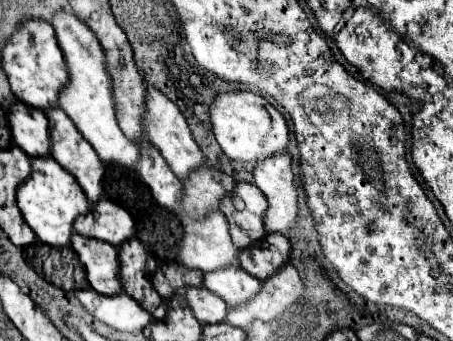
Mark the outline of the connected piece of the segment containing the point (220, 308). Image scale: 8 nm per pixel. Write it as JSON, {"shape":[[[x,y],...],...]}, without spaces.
{"shape":[[[187,289],[187,303],[201,325],[217,325],[227,317],[227,305],[221,297],[211,293],[209,289]]]}

